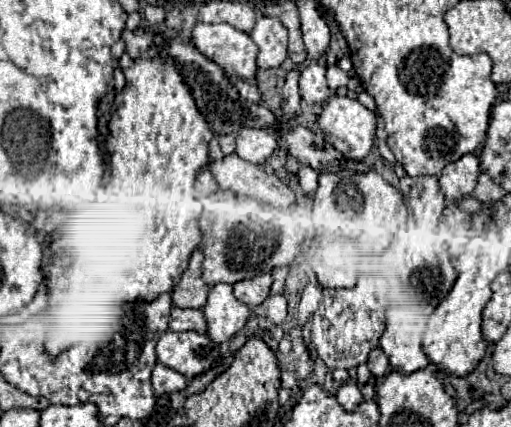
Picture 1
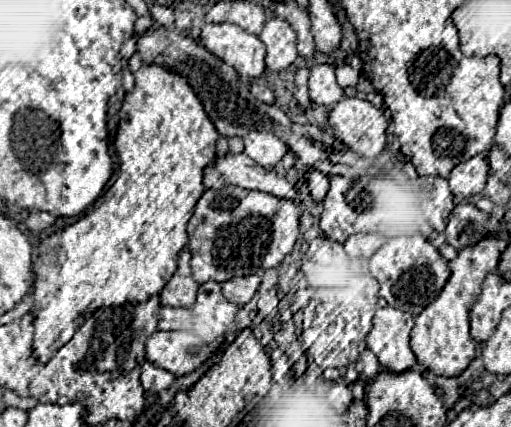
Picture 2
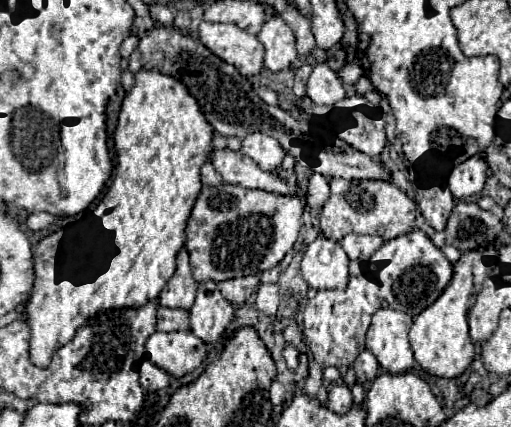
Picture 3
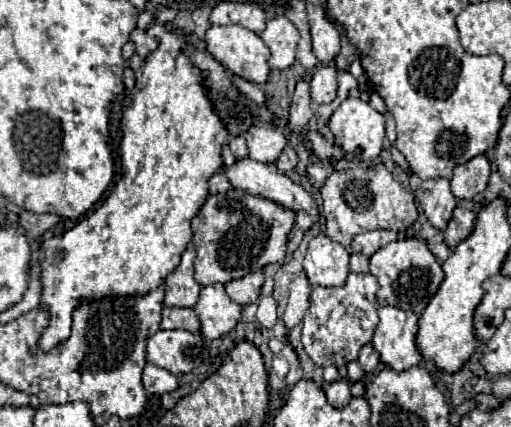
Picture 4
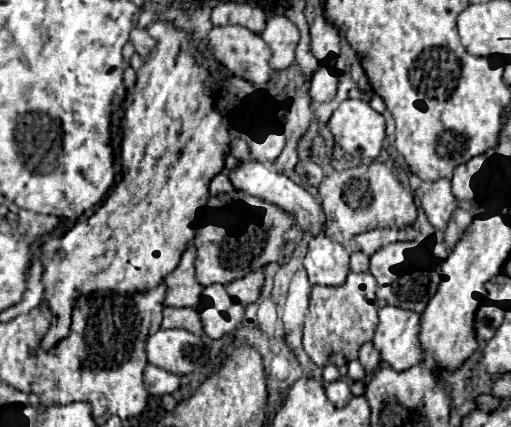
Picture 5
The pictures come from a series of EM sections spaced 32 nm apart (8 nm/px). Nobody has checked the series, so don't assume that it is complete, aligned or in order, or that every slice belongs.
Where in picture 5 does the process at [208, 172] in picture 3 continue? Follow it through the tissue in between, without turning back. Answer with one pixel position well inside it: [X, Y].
[222, 184]

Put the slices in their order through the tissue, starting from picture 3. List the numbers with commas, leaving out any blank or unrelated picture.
3, 2, 1, 4, 5

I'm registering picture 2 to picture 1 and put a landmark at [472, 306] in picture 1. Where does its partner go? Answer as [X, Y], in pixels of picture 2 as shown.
[462, 305]

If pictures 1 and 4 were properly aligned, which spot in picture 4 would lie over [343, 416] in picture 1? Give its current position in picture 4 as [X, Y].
[333, 415]

